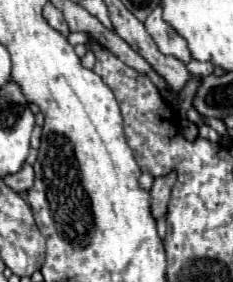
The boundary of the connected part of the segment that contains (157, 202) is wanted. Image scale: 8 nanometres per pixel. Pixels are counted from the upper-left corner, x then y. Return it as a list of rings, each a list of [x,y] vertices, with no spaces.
[[[169,171],[167,175],[163,177],[157,177],[153,187],[151,187],[151,209],[153,209],[153,217],[161,217],[165,211],[167,211],[167,203],[169,203],[169,197],[171,197],[171,189],[173,189],[173,183],[177,179],[177,173],[175,171]]]

